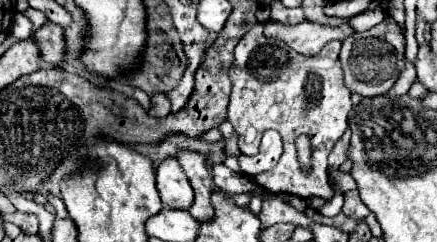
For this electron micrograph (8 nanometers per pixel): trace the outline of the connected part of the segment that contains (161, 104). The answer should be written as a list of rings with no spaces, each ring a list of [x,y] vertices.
[[[165,94],[153,96],[153,106],[151,106],[149,114],[155,116],[155,118],[163,118],[163,116],[169,116],[171,114],[171,102],[167,100]]]

